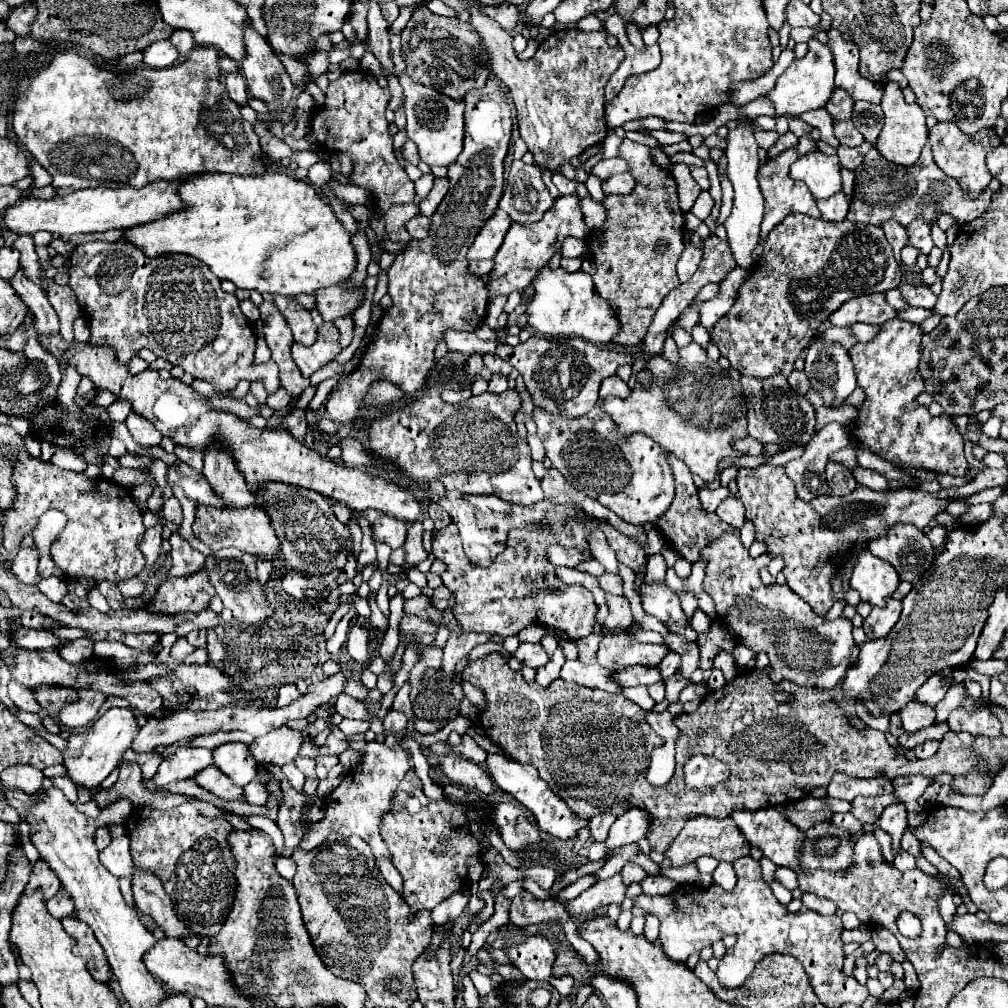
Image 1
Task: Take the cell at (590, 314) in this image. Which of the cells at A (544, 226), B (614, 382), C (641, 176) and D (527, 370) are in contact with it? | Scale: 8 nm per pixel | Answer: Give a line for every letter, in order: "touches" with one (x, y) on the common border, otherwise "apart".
A: touches (535, 274)
B: apart
C: touches (609, 305)
D: touches (575, 336)

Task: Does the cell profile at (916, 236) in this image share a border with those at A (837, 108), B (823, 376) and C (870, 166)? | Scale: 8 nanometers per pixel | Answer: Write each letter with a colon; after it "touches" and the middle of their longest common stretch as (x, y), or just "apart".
A: apart
B: apart
C: touches (920, 218)

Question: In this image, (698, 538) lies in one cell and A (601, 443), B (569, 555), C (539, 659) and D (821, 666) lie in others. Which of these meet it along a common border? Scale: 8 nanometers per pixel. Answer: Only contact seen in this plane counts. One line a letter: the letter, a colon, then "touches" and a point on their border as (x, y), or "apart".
A: touches (674, 488)
B: apart
C: apart
D: touches (709, 543)

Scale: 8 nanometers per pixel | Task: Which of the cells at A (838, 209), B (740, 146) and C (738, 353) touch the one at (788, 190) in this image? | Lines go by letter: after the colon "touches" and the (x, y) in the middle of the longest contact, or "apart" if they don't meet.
A: touches (819, 209)
B: touches (764, 202)
C: touches (787, 216)

